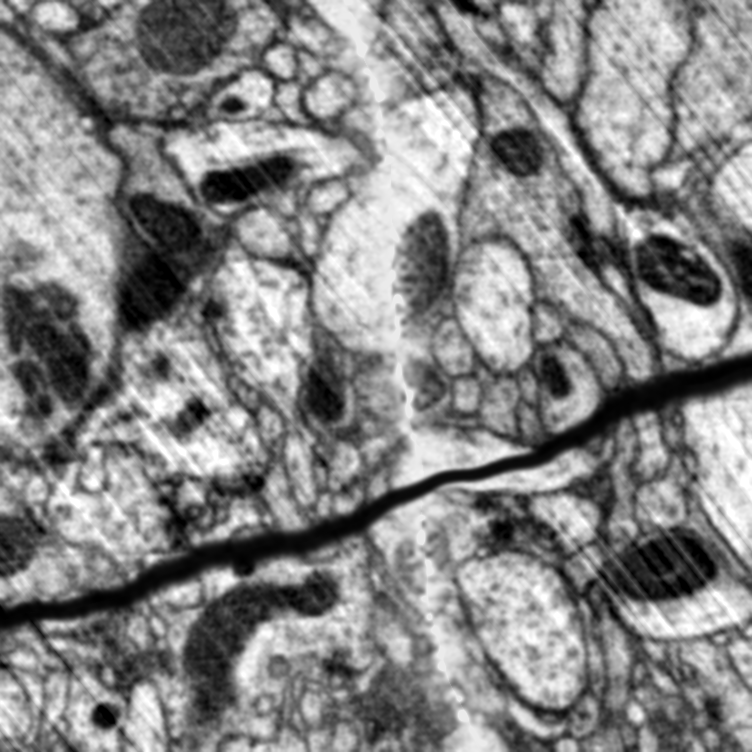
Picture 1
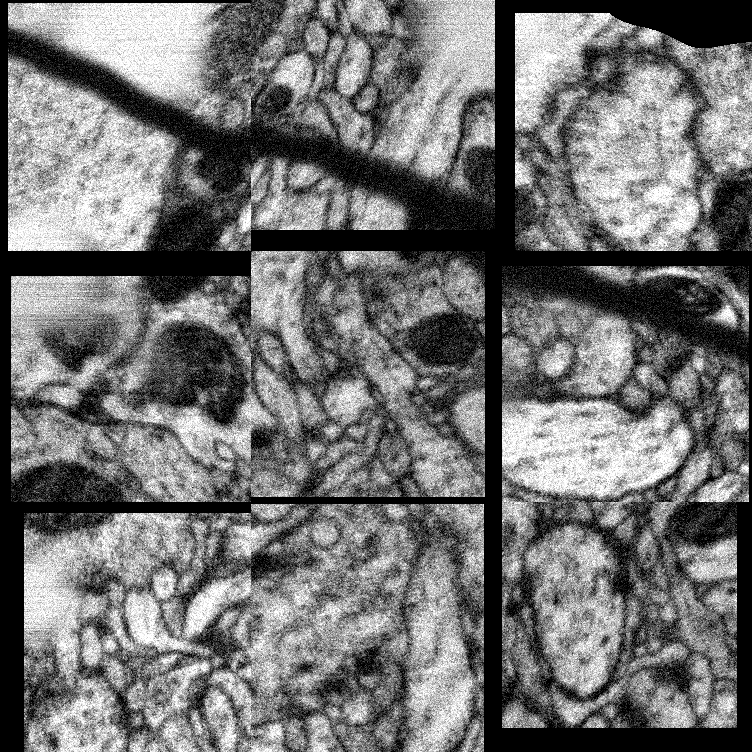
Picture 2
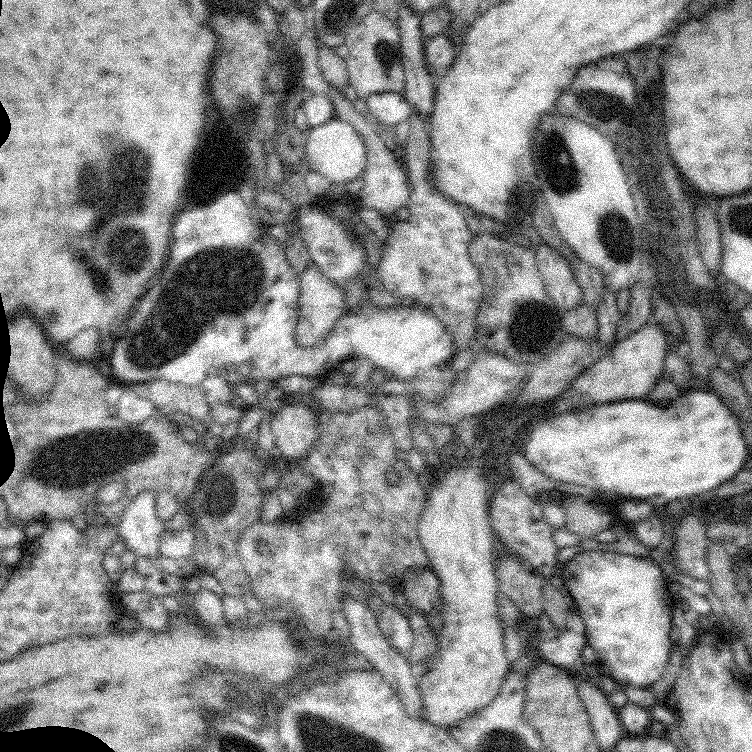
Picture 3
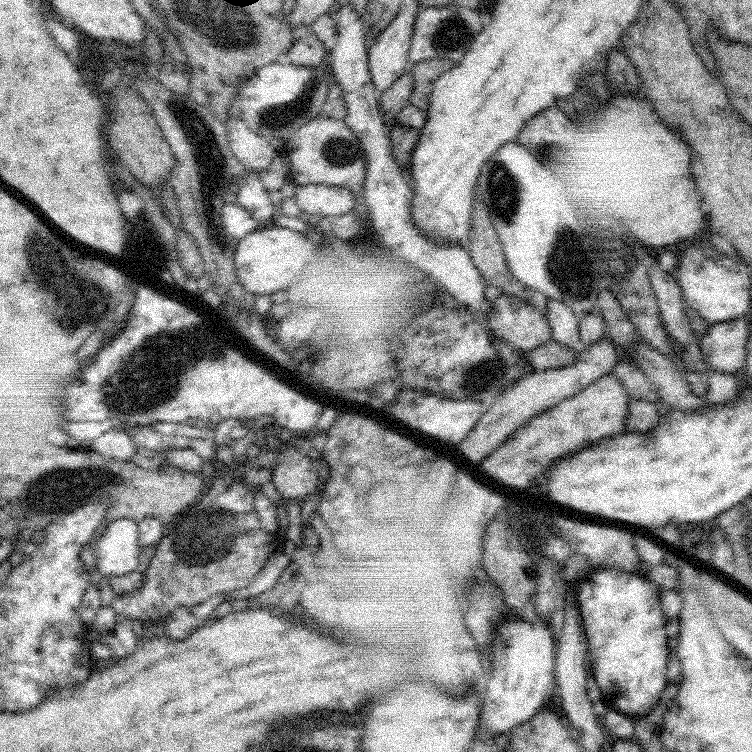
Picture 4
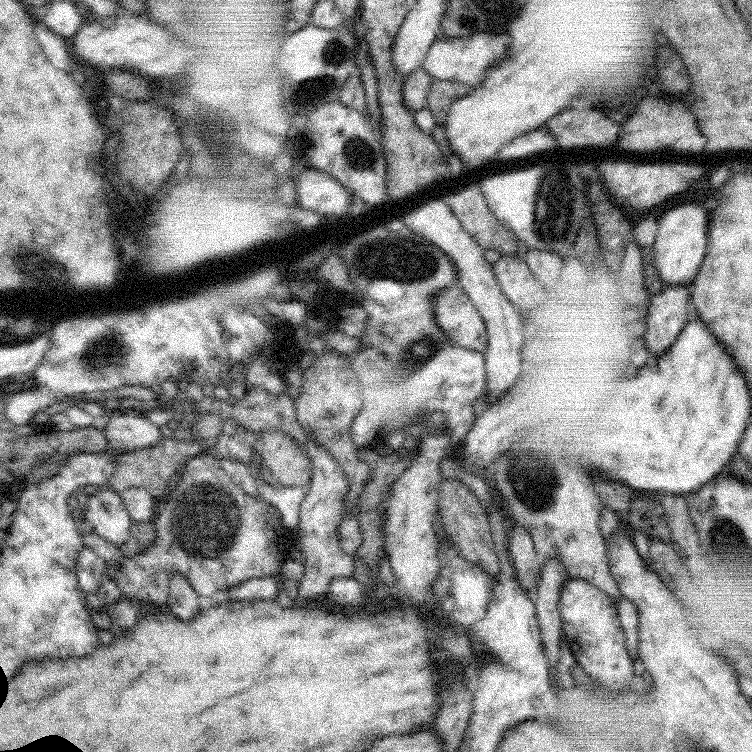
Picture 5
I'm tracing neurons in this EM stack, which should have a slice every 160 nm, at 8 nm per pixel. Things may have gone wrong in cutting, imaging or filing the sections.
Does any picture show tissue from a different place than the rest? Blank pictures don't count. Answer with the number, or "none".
none

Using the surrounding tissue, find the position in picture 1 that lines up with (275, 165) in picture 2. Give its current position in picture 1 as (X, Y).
(224, 233)

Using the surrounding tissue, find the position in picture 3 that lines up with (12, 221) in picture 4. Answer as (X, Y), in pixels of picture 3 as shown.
(71, 134)

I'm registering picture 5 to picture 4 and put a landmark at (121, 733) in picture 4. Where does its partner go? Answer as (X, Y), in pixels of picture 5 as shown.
(138, 727)

